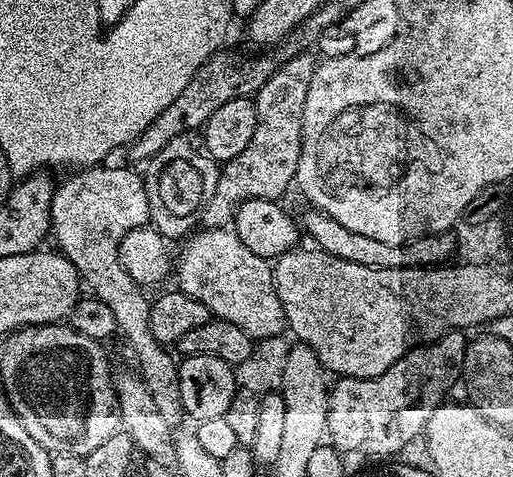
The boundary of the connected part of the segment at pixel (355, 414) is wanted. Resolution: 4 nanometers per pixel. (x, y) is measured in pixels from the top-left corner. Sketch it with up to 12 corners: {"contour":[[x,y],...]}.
{"contour":[[467,337],[332,382],[327,437],[393,457],[461,381]]}

